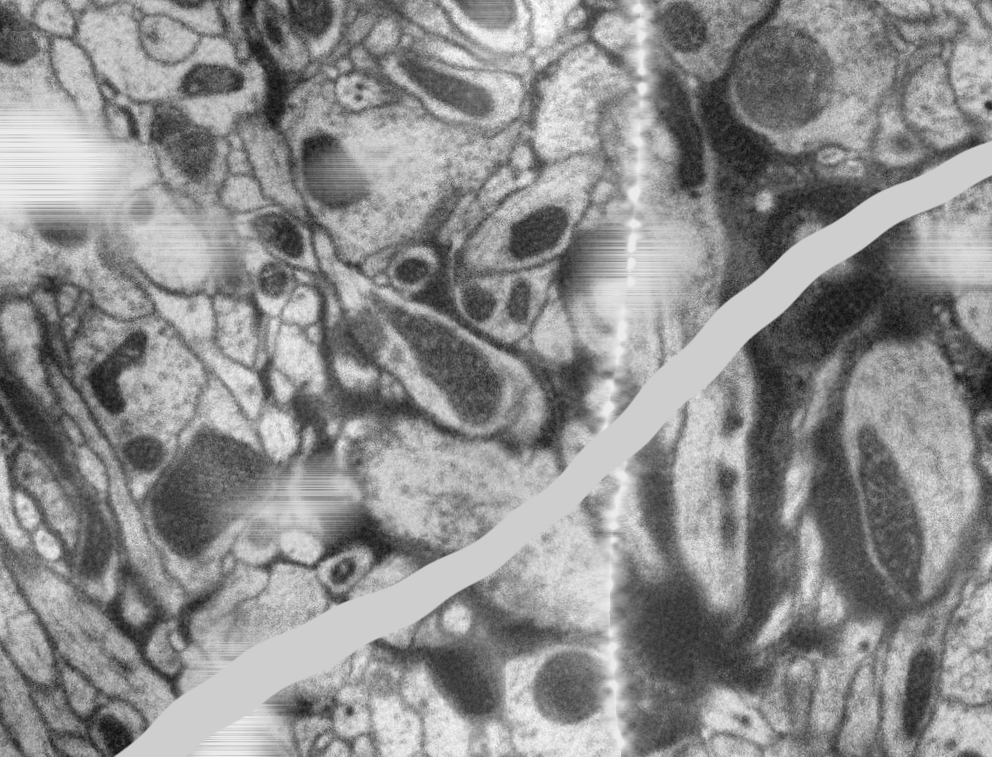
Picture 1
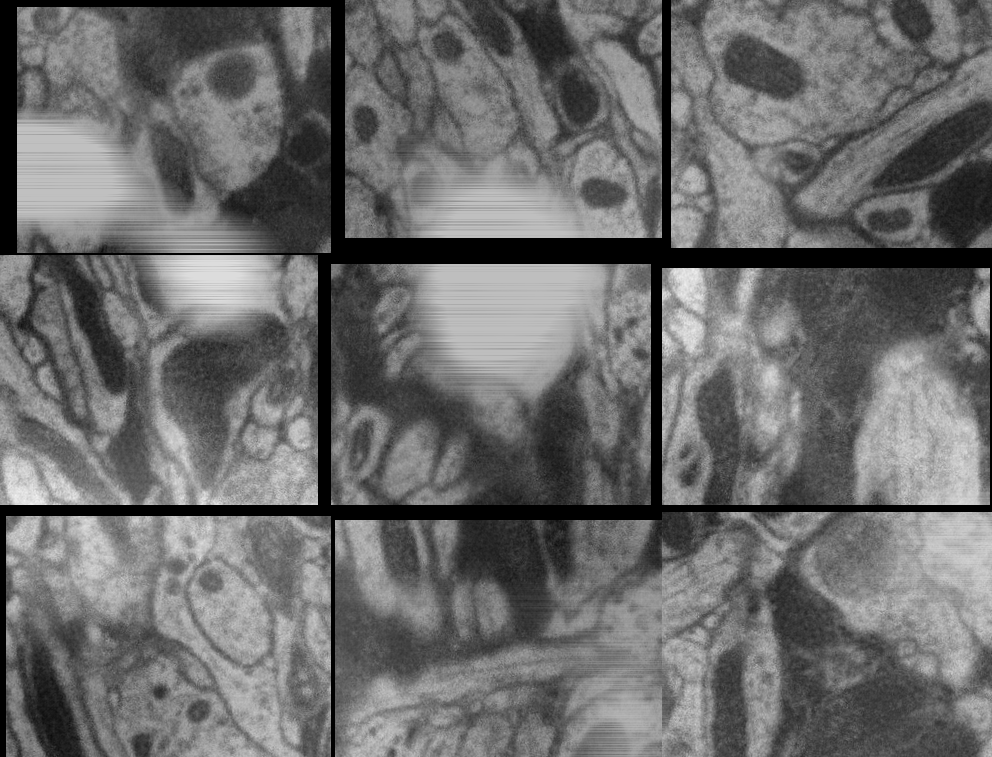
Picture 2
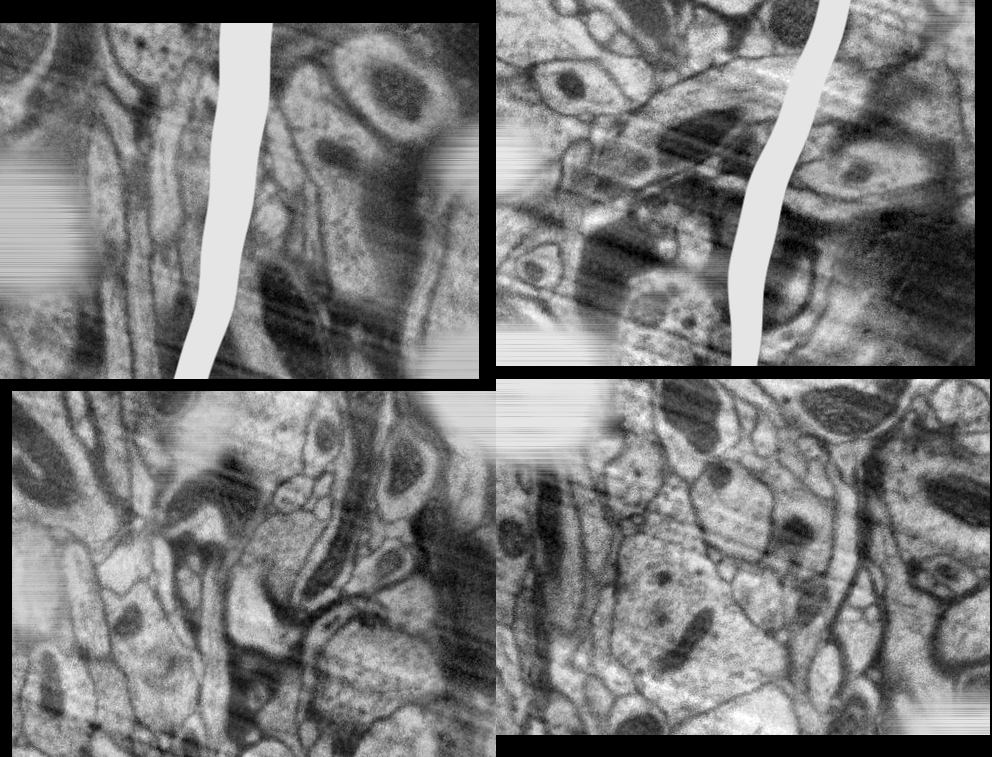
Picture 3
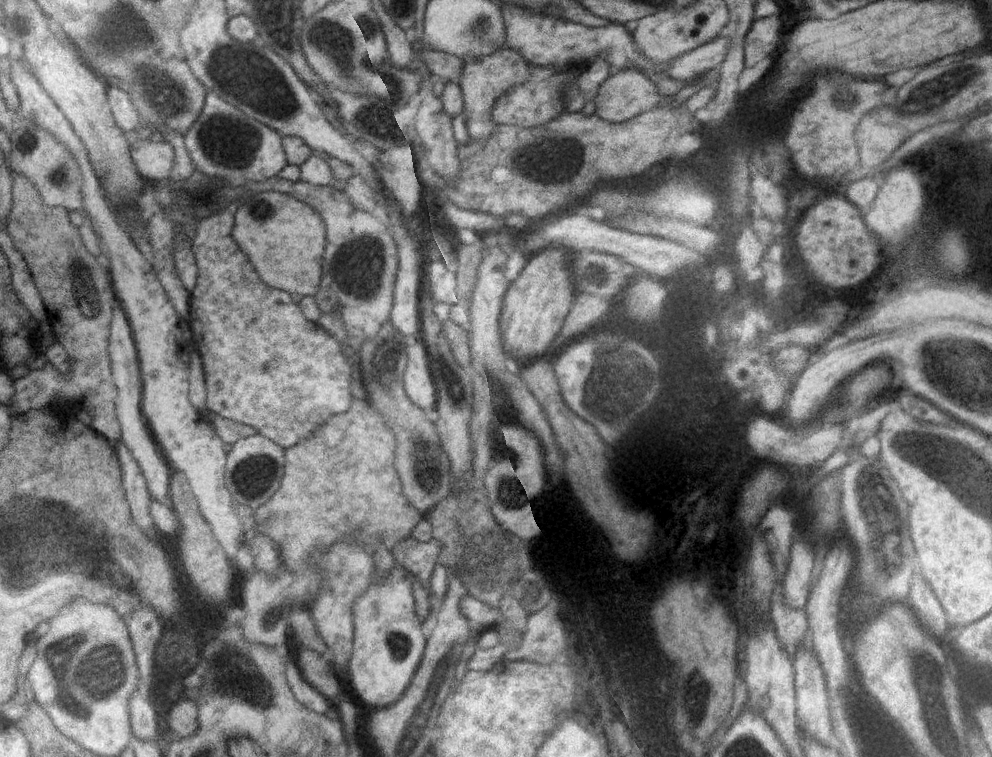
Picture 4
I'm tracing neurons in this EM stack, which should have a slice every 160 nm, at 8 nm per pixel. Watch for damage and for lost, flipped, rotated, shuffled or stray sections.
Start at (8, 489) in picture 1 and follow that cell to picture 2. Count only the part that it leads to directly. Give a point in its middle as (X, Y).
(12, 287)

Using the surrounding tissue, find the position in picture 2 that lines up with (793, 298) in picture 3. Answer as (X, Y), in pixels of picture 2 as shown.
(754, 754)

